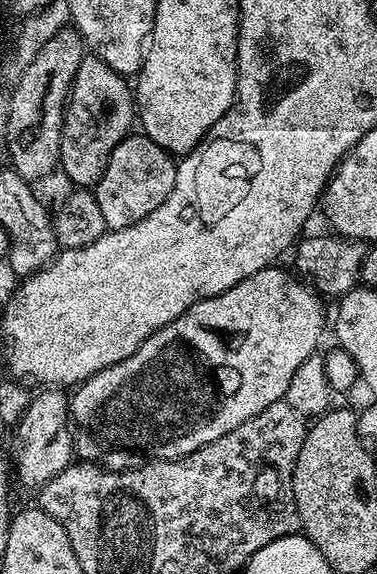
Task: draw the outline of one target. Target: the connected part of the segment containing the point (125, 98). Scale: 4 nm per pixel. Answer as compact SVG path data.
M87 56L82 59L80 68L76 72L74 77L74 83L70 86L70 97L66 100L66 112L62 116L62 143L60 144L60 152L62 157L60 159L60 170L61 173L66 173L68 177L74 181L73 185L78 188L94 188L97 187L98 182L104 176L104 168L108 168L108 160L112 156L112 152L116 148L116 144L120 144L120 140L124 140L131 133L132 127L130 125L135 125L136 122L136 94L130 86L125 77L121 74L117 74L112 68L108 68L108 64L104 64L104 60L95 58L93 56Z

